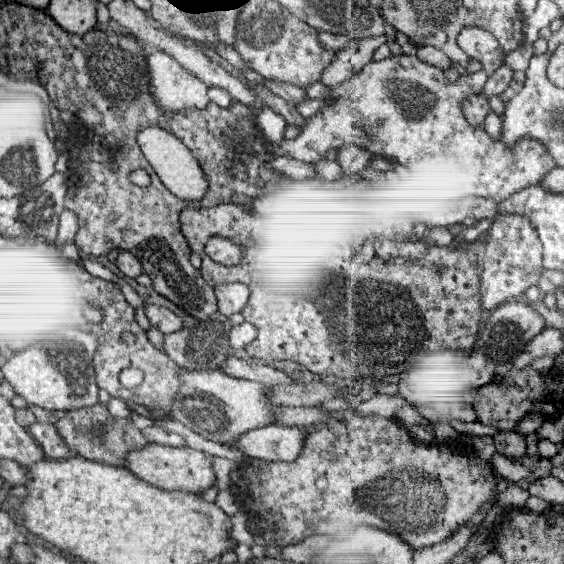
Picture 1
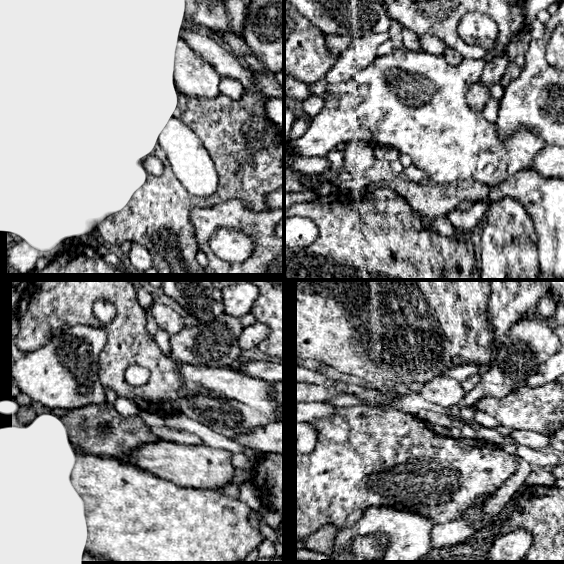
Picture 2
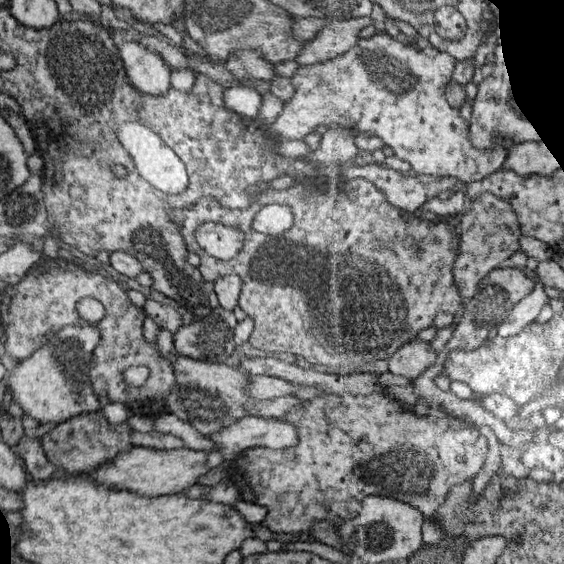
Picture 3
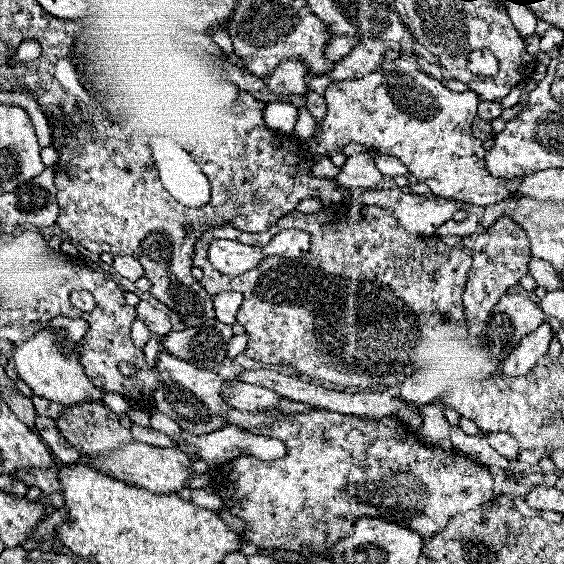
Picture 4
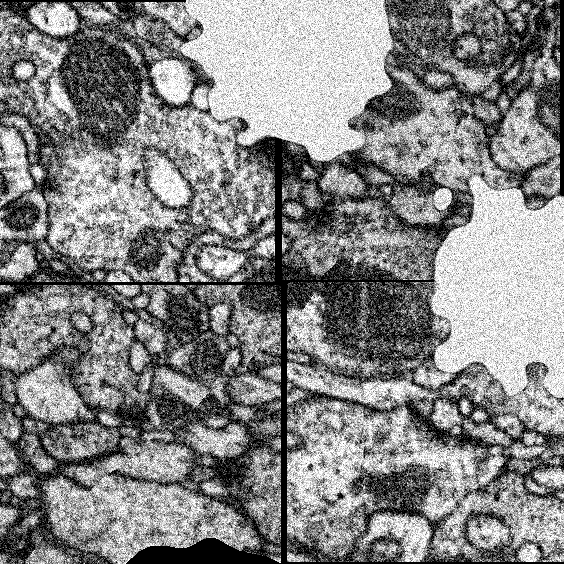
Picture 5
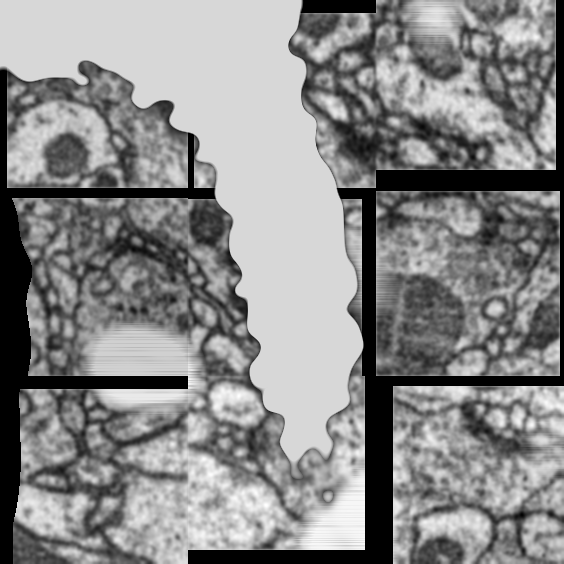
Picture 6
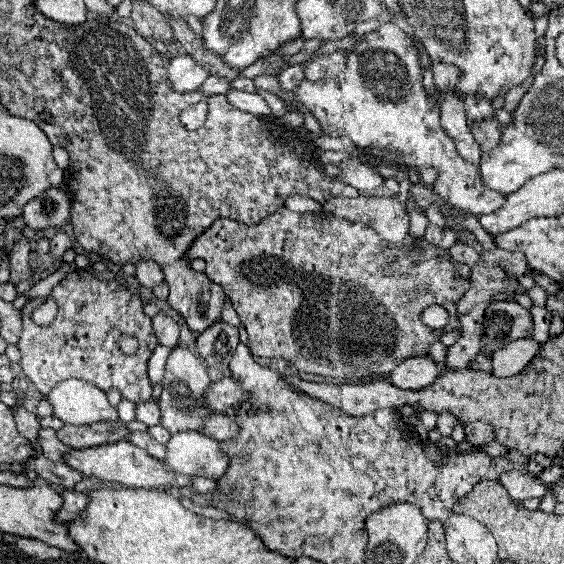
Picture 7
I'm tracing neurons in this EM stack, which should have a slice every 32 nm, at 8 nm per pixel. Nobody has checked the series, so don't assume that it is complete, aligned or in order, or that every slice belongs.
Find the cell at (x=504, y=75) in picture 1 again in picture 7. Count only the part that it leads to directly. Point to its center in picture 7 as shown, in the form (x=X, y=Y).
(x=477, y=109)

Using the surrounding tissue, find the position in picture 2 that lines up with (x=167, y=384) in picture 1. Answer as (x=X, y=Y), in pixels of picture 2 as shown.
(x=174, y=382)

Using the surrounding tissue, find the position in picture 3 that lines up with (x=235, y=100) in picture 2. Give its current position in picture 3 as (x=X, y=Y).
(x=188, y=94)

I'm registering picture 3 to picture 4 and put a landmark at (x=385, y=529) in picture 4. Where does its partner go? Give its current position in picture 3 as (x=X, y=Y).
(x=391, y=505)

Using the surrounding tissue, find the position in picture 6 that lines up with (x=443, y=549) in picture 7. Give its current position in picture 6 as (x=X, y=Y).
(x=516, y=546)

